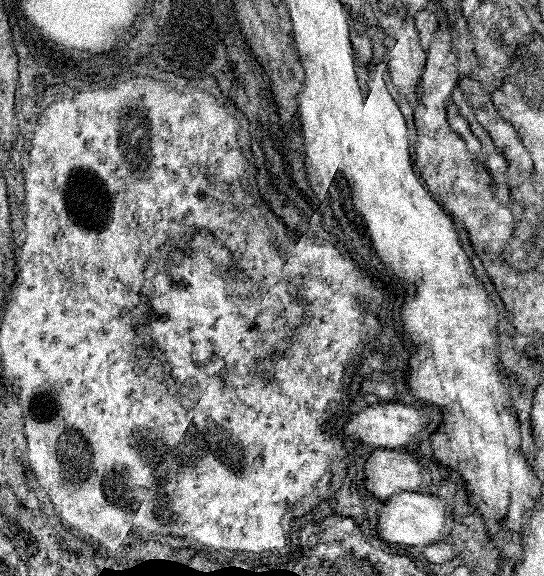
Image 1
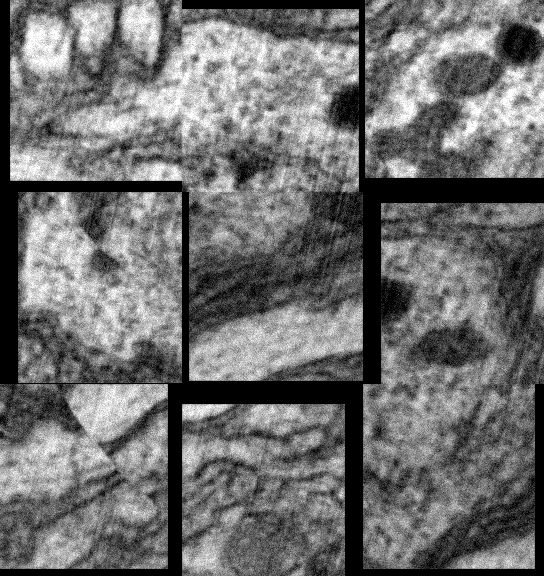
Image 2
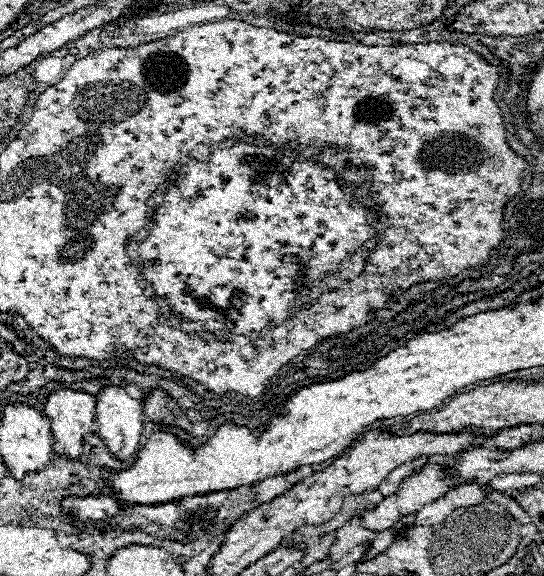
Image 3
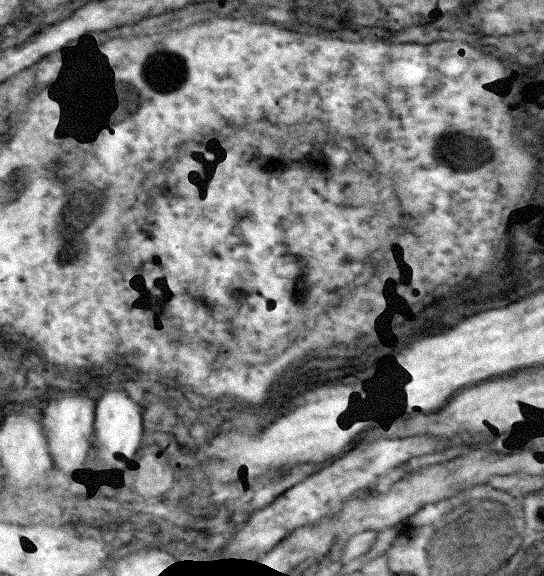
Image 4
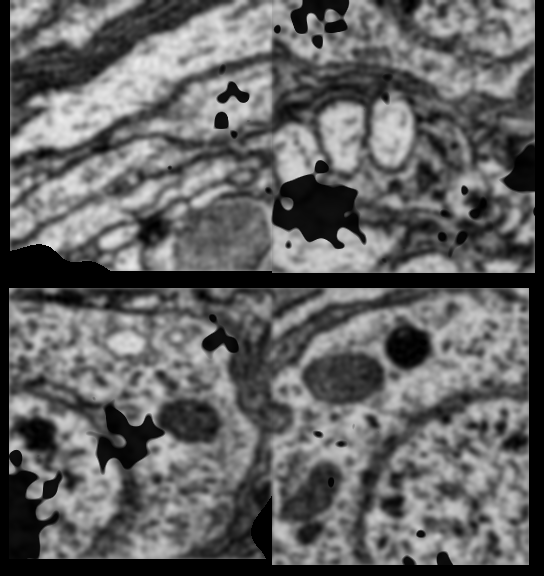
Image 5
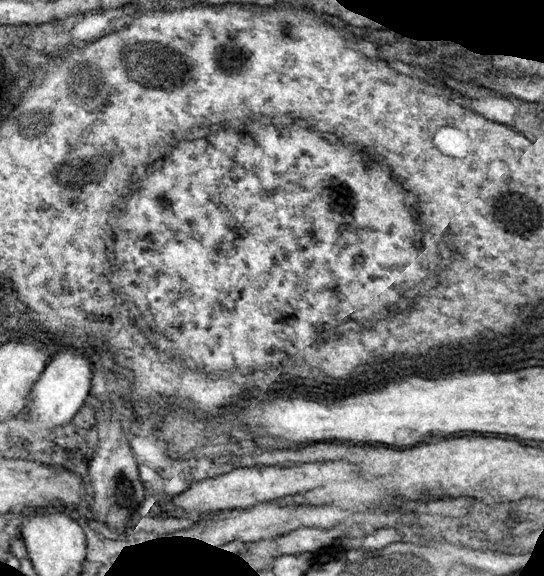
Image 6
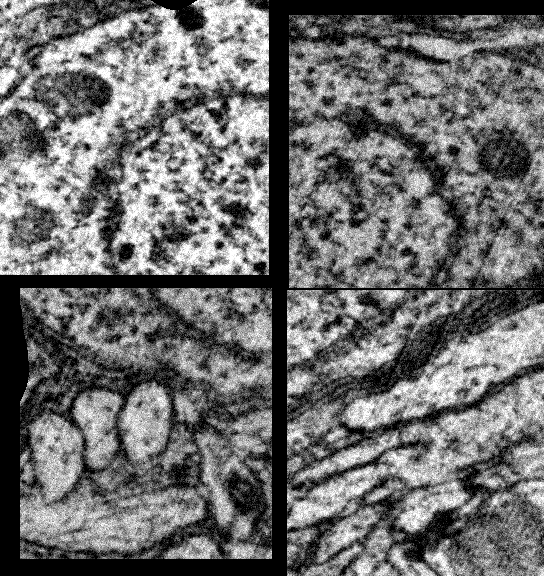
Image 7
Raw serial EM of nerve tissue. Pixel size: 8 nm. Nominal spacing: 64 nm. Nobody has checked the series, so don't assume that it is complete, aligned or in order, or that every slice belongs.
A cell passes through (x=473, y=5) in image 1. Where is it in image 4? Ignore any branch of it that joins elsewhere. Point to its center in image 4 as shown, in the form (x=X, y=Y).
(x=502, y=483)

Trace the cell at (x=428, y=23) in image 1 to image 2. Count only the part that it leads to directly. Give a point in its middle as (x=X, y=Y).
(x=303, y=444)

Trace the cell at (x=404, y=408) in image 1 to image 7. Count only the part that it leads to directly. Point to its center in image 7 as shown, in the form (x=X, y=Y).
(x=144, y=426)

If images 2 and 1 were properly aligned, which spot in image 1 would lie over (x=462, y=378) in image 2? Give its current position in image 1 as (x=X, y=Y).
(x=165, y=119)

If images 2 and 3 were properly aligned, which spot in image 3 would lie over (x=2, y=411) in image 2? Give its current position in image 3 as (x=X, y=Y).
(x=186, y=407)

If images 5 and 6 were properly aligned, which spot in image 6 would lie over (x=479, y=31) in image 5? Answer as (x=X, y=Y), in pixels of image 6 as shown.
(x=204, y=331)

